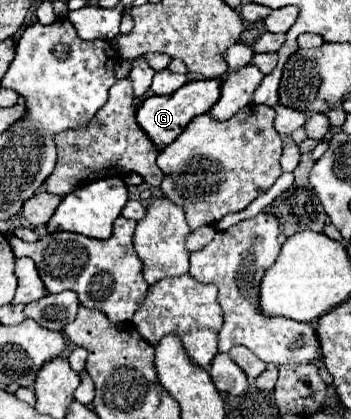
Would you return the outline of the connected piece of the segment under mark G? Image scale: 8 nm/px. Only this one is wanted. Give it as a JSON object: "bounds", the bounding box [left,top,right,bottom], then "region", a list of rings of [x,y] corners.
{"bounds":[137,79,221,149],"region":[[[205,79],[205,81],[189,81],[183,87],[179,87],[175,93],[171,95],[151,95],[147,99],[143,99],[137,105],[137,125],[145,131],[145,135],[151,139],[151,143],[157,149],[167,147],[169,143],[173,143],[177,139],[177,135],[185,129],[185,125],[201,113],[207,113],[219,99],[219,85],[221,79]]]}

